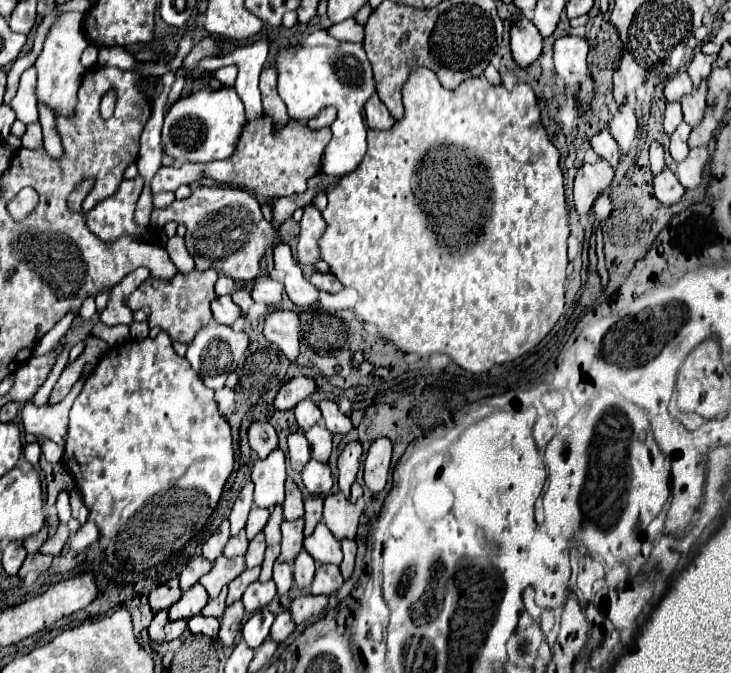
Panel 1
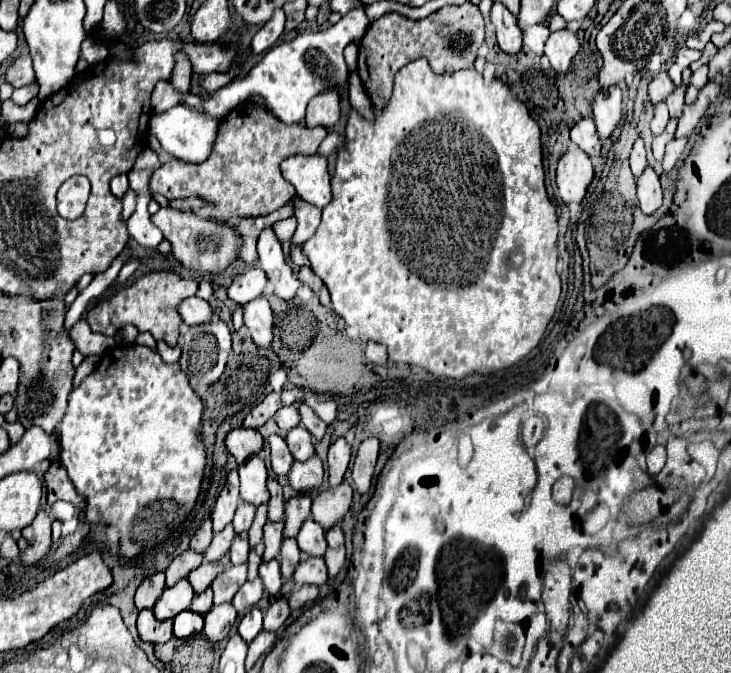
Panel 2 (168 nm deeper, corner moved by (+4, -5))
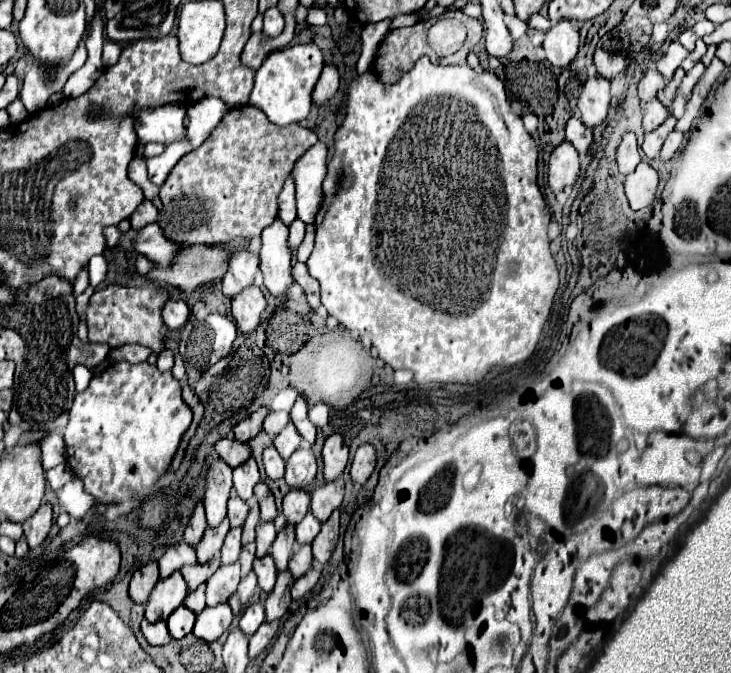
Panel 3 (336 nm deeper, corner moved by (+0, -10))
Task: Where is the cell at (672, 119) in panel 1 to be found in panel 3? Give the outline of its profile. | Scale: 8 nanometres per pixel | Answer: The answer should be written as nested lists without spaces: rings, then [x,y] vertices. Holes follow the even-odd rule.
[[[652,99],[648,103],[644,103],[644,119],[642,119],[642,127],[644,131],[654,131],[660,123],[664,123],[664,119],[668,117],[668,109],[658,101]]]

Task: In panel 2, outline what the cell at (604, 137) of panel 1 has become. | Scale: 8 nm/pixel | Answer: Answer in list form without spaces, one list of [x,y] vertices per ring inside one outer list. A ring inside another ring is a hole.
[[[584,118],[584,120],[580,120],[580,122],[572,128],[570,140],[572,140],[580,150],[584,150],[590,158],[598,158],[600,152],[602,152],[602,140],[600,140],[598,134],[596,134],[596,126],[594,126],[592,118]]]

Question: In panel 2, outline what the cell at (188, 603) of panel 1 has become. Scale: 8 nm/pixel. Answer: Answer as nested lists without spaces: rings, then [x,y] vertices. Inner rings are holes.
[[[184,578],[180,580],[176,586],[166,588],[162,592],[162,596],[158,598],[156,606],[154,606],[154,616],[158,620],[168,620],[168,618],[176,618],[176,614],[184,612],[190,608],[192,598],[196,596],[196,592],[192,590],[190,582]]]

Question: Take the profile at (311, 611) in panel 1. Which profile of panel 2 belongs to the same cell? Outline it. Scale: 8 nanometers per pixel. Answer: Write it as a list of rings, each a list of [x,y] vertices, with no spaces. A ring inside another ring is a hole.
[[[302,586],[290,596],[288,602],[290,602],[292,610],[300,610],[308,604],[314,604],[316,600],[318,600],[318,588],[316,586]]]

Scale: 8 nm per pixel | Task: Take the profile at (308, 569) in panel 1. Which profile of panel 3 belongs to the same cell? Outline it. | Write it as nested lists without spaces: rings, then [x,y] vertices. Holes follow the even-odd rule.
[[[284,525],[284,527],[278,531],[278,535],[276,535],[274,543],[272,543],[272,549],[270,549],[278,571],[282,571],[284,567],[288,567],[288,559],[292,557],[294,547],[296,547],[294,525]]]

